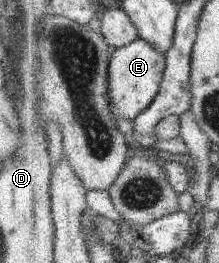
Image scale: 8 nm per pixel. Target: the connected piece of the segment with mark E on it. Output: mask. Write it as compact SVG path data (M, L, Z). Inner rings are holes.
M137 39L130 45L112 50L108 67L108 96L112 116L117 119L135 120L158 97L166 70L166 55L146 40Z

